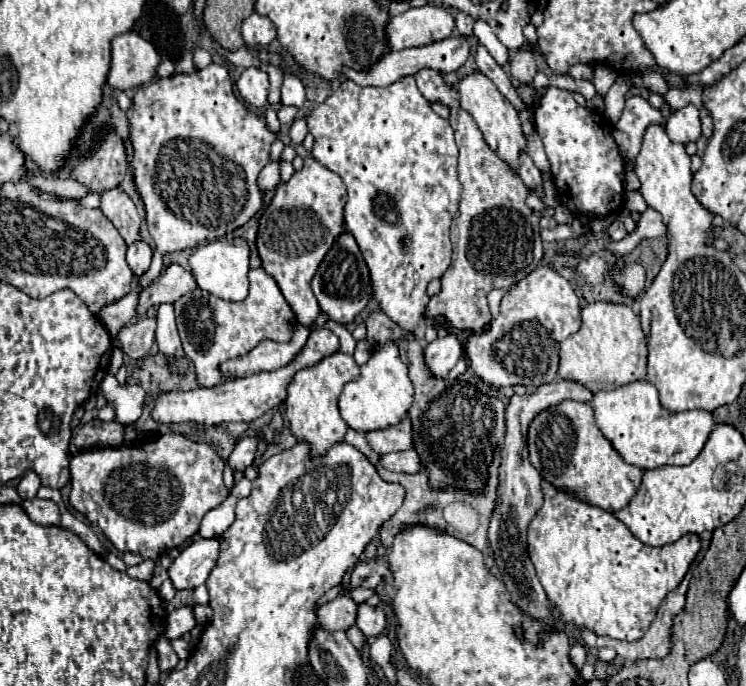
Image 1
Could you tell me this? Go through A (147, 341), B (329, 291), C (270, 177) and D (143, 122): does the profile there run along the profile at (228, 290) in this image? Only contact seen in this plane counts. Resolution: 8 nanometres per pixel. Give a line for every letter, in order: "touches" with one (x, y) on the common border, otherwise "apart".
A: apart
B: apart
C: apart
D: touches (208, 241)

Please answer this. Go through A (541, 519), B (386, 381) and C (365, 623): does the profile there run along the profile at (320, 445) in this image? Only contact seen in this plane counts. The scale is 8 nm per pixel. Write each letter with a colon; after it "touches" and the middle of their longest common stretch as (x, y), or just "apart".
A: apart
B: touches (339, 398)
C: apart

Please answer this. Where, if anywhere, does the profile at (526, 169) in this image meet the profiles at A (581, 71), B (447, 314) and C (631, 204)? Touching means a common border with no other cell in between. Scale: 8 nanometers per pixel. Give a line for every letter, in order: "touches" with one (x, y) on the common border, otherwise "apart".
A: apart
B: touches (523, 182)
C: apart

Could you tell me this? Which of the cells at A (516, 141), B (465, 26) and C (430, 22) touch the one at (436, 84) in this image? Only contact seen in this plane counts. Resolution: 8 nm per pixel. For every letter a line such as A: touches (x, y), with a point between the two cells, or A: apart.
A: touches (458, 95)
B: apart
C: apart

